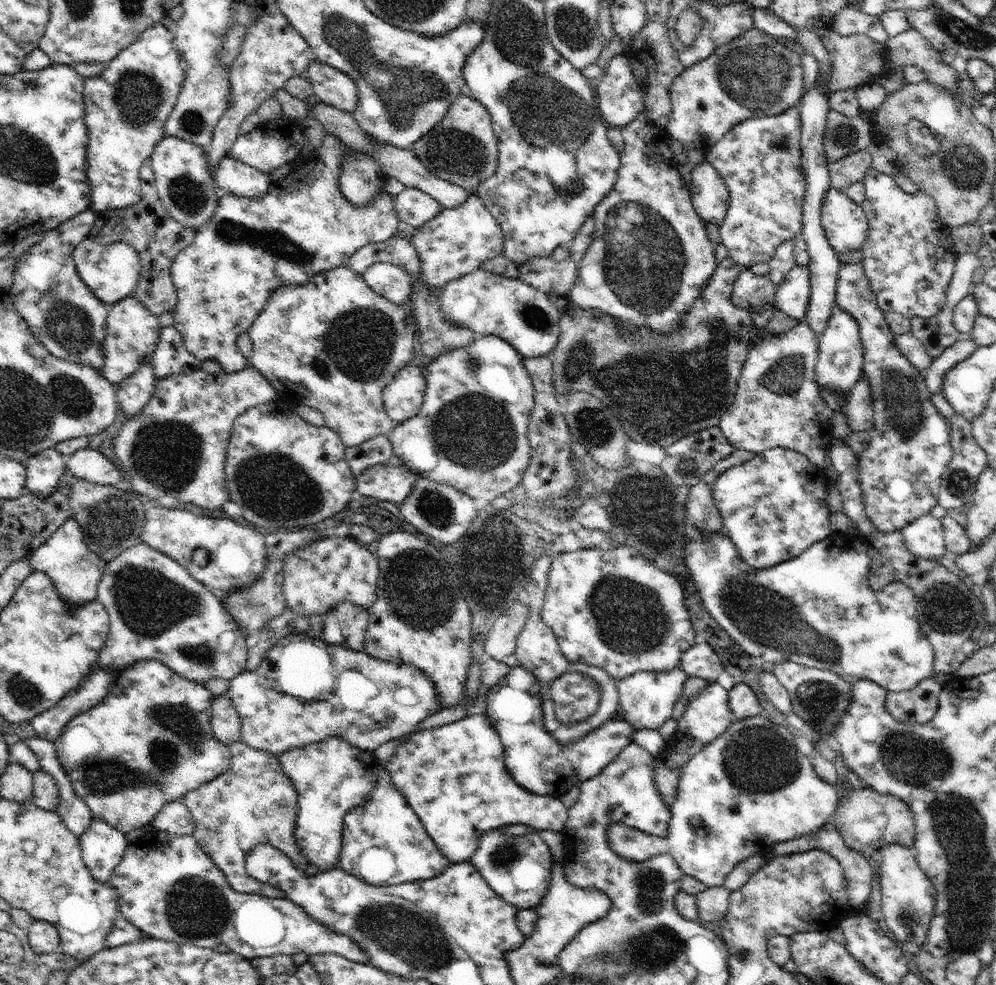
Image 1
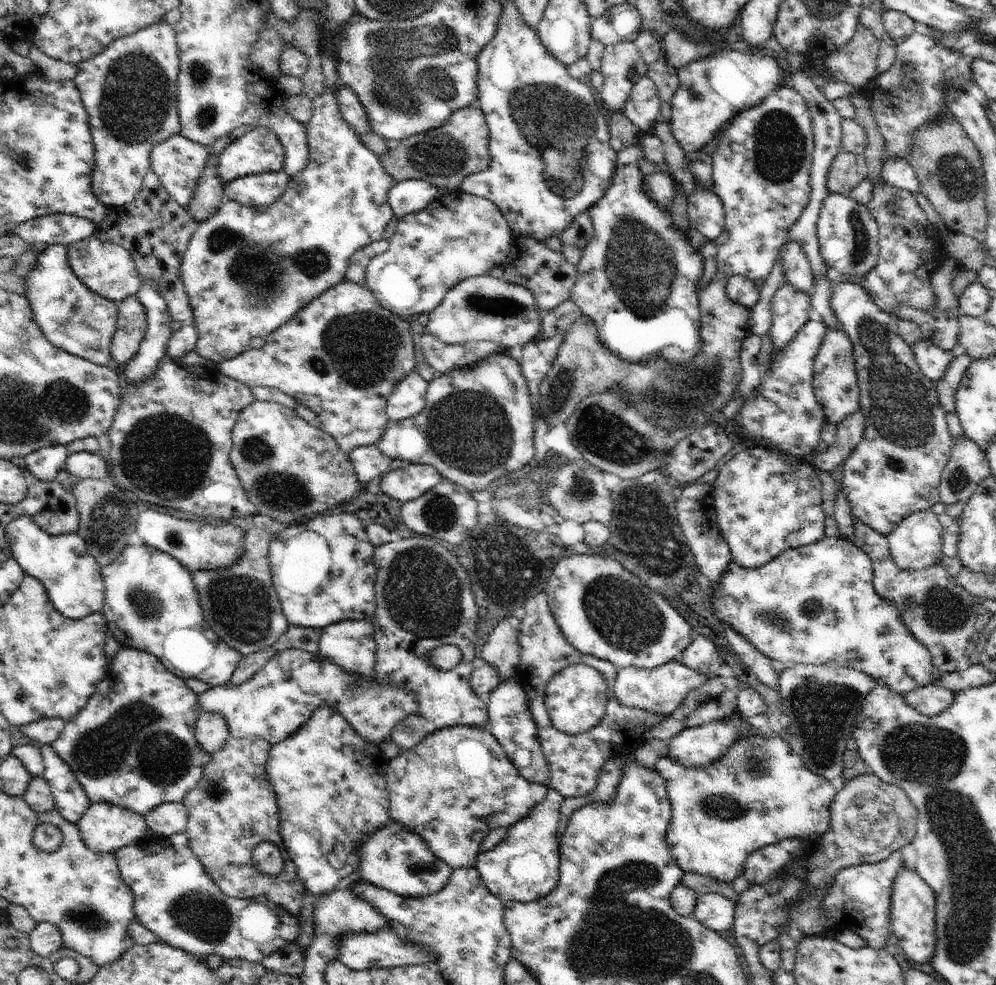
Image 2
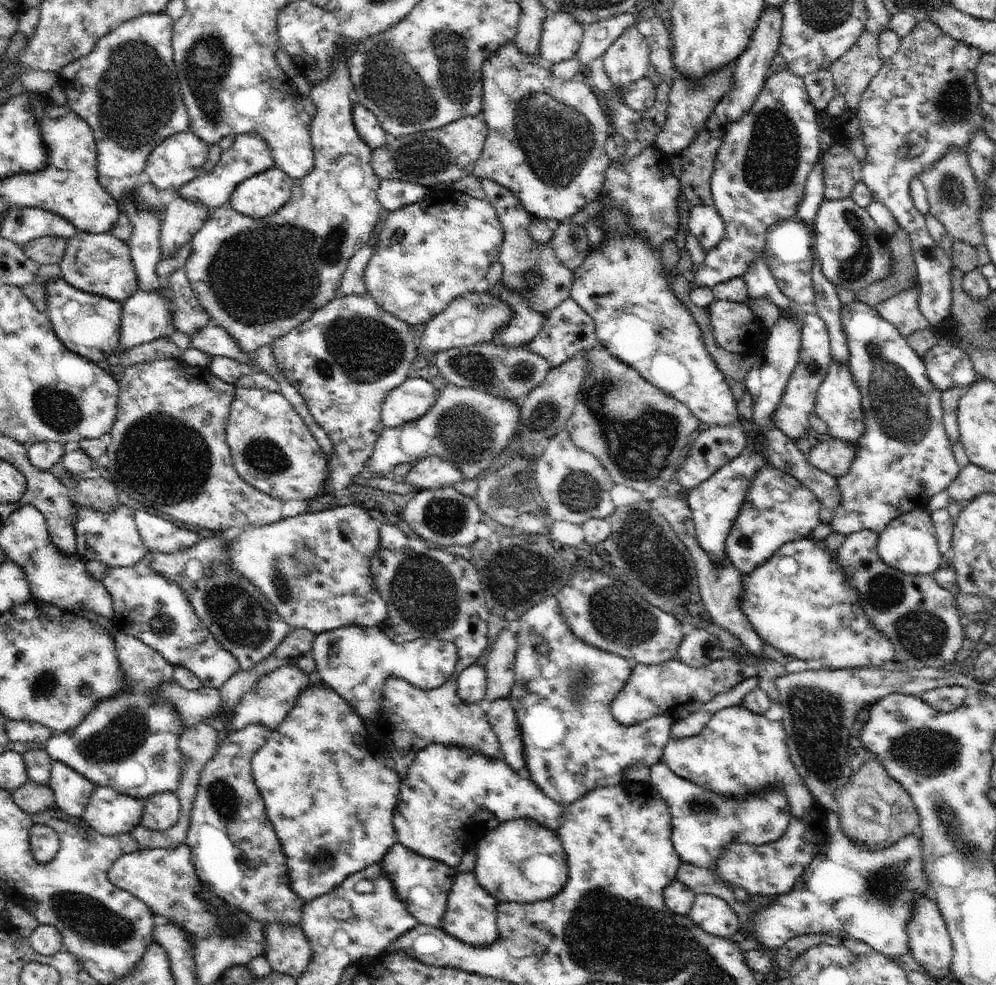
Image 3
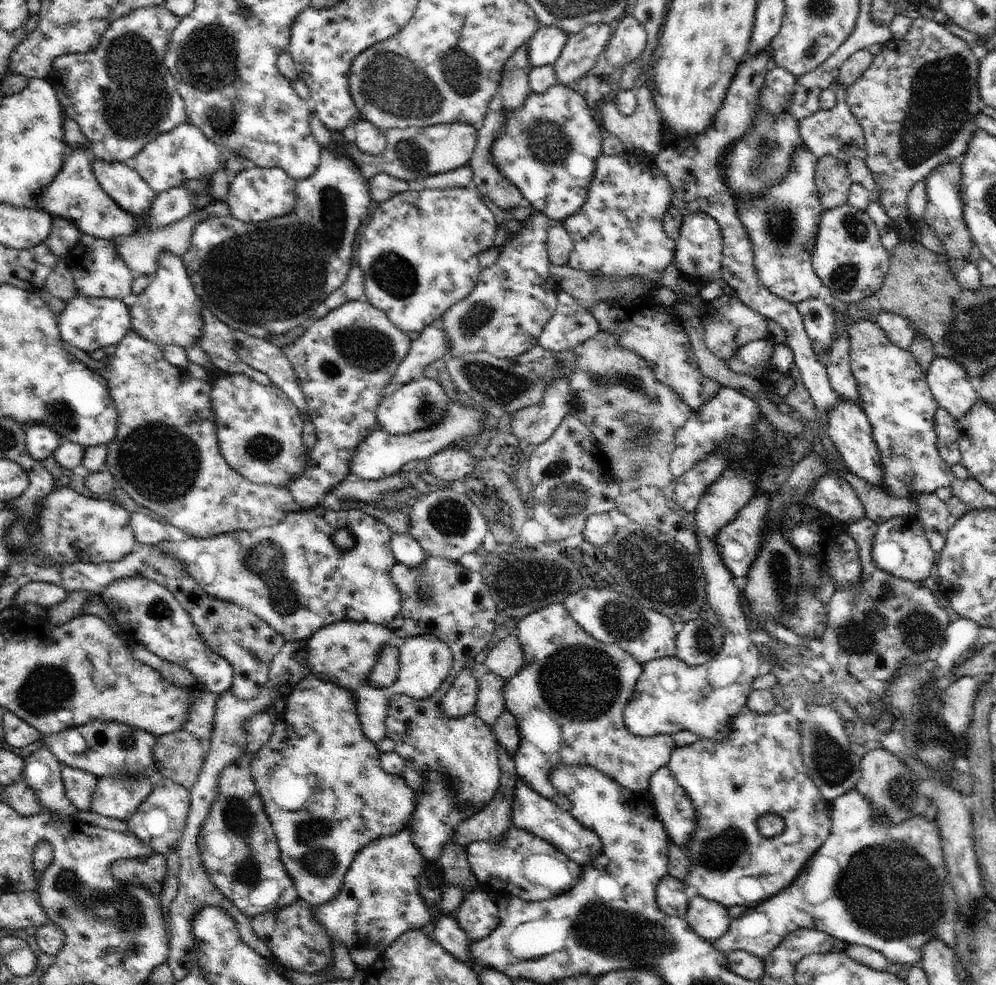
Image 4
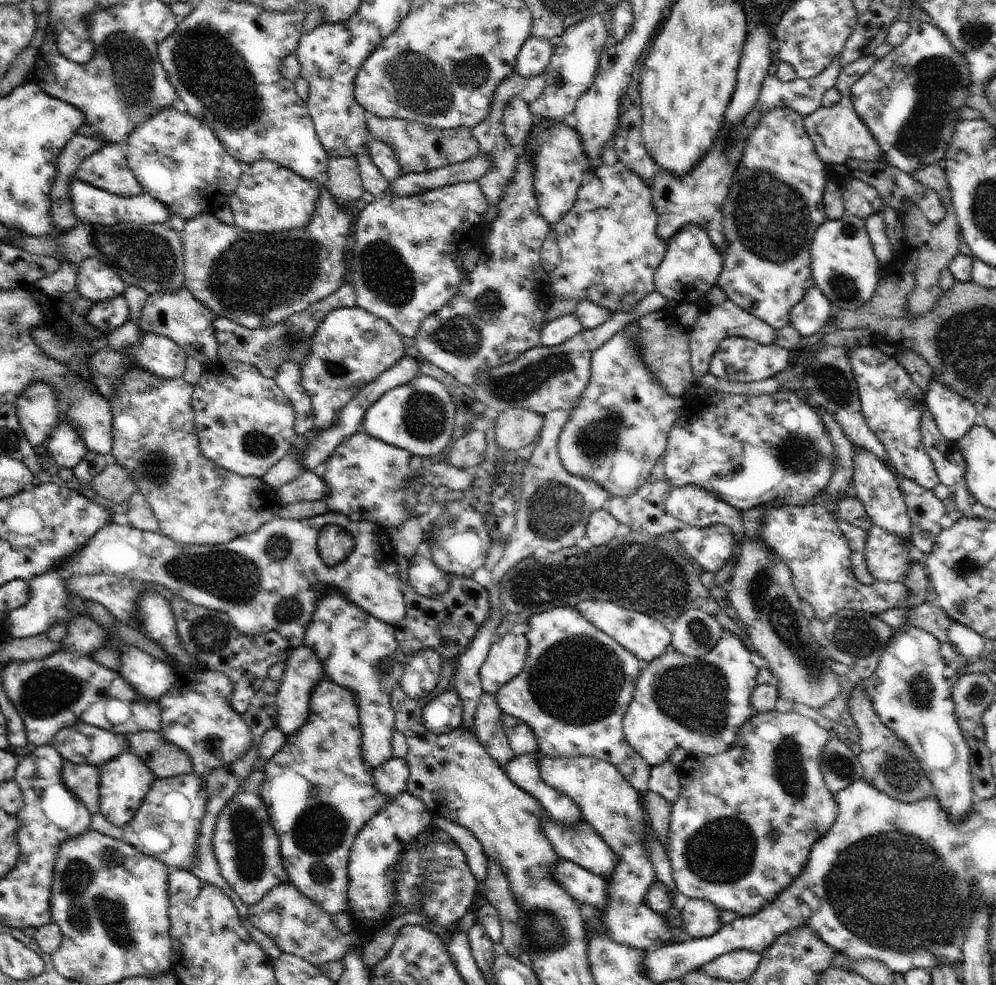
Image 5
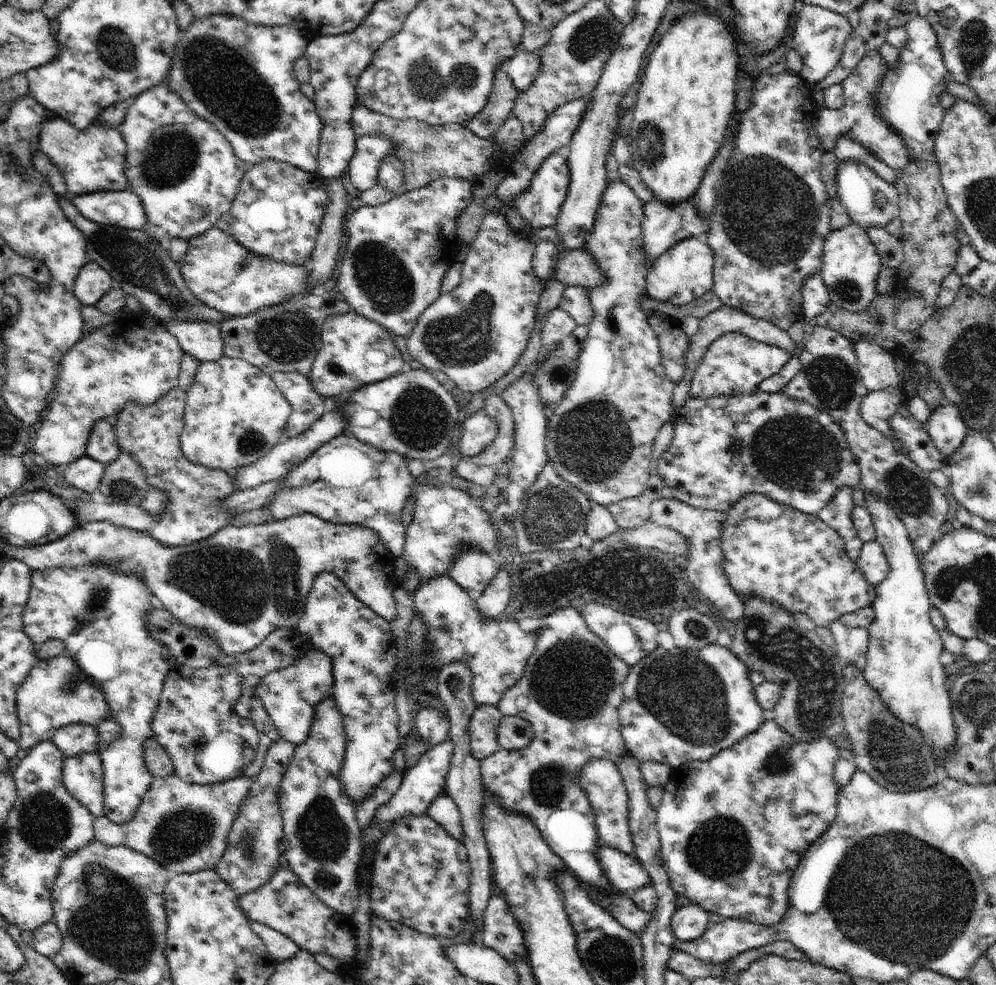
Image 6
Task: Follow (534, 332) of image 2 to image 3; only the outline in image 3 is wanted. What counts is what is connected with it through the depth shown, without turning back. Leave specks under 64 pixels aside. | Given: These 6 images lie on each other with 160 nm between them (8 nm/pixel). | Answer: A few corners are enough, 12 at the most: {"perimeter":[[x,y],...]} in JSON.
{"perimeter":[[467,292],[426,323],[417,354],[490,343],[514,317]]}

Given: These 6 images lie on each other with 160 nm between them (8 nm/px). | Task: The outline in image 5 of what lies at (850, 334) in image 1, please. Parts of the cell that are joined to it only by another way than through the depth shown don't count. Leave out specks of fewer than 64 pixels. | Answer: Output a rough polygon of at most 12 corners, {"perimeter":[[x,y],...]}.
{"perimeter":[[853,444],[857,497],[874,525],[910,539],[895,474]]}

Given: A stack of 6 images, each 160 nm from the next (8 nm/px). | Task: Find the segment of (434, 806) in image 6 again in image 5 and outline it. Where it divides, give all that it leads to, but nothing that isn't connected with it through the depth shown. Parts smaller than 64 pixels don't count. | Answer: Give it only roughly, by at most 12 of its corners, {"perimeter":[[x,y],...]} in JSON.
{"perimeter":[[446,817],[433,824],[465,852],[468,866],[482,884],[489,858],[469,828]]}

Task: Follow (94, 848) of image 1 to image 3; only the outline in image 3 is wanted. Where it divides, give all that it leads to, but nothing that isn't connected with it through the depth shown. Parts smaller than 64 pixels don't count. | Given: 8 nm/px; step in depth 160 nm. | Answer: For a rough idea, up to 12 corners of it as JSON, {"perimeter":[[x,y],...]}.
{"perimeter":[[98,787],[81,817],[101,835],[140,825],[146,800]]}

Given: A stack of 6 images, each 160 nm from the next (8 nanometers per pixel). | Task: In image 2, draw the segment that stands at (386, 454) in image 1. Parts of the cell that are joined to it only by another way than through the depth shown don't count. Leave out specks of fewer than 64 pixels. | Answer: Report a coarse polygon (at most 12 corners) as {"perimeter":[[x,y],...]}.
{"perimeter":[[377,444],[350,454],[364,485],[389,471],[392,459]]}

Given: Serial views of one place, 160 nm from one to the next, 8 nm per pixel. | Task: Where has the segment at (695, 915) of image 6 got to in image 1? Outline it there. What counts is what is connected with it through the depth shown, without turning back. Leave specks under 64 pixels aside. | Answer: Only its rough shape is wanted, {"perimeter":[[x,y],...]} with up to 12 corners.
{"perimeter":[[709,887],[696,895],[699,920],[721,923],[731,892]]}

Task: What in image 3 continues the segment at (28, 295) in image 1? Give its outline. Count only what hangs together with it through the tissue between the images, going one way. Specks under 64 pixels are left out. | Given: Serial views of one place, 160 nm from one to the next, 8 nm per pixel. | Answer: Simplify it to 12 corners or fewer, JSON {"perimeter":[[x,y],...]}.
{"perimeter":[[61,276],[44,283],[58,340],[104,365],[118,350],[123,303]]}

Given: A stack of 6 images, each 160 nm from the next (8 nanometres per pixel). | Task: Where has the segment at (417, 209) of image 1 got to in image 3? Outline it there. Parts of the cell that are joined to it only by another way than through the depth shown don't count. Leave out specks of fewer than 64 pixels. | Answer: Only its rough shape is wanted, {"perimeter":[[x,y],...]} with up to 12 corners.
{"perimeter":[[382,179],[380,204],[392,212],[420,202],[431,189],[412,181]]}

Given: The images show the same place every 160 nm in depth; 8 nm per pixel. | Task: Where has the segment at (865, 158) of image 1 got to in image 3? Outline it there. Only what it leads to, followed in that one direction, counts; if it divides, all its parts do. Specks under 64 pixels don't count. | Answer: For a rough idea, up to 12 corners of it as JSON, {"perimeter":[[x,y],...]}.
{"perimeter":[[845,144],[826,155],[825,200],[845,199],[861,180],[862,162]]}

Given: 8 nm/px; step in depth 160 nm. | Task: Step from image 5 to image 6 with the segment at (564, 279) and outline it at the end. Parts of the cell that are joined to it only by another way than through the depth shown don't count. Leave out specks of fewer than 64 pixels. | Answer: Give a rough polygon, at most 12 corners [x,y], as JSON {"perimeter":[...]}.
{"perimeter":[[608,181],[581,246],[607,281],[550,409],[556,472],[646,490],[675,382],[642,308],[645,204]]}

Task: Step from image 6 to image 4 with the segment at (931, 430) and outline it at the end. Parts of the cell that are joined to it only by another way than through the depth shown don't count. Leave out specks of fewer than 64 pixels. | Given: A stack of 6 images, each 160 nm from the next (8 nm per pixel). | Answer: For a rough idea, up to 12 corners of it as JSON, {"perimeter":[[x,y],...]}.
{"perimeter":[[935,357],[927,384],[957,422],[978,400],[977,381],[958,361]]}

